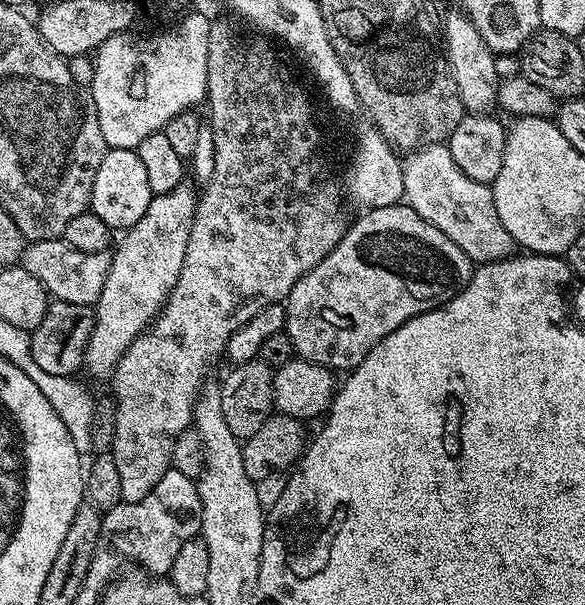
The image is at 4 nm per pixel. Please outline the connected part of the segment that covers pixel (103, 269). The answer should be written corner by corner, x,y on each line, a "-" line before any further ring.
62,239
28,243
22,256
22,268
28,271
30,275
34,275
34,279
38,279
38,283
42,283
42,287
48,292
49,298
90,306
95,306
96,301
102,295
102,287
106,287
106,275
110,271
111,262
111,252
87,253
86,251
78,251
67,245

